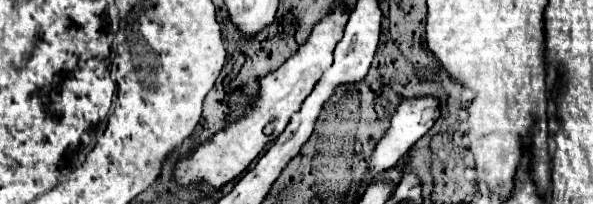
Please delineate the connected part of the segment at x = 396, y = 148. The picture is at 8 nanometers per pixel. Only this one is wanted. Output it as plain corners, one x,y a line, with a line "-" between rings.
414,97
414,99
408,99
408,101
402,101
400,107
396,109
394,117
392,117
392,123
390,123
390,129
386,131
386,135
382,137
382,141
376,145
376,151
370,159
370,173
368,173
368,181
370,177
378,175
380,171
388,169
388,167
394,167
398,163
400,157
404,157
404,153
422,137
428,133
428,129
434,125
434,121
440,117
440,111
438,111
438,101
434,97

